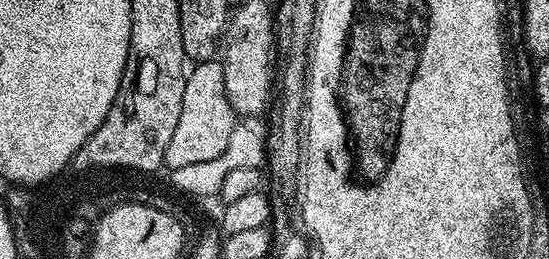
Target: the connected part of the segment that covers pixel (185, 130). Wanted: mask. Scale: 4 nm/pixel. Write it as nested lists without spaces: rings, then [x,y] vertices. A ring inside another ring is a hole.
[[[222,60],[198,62],[187,75],[181,119],[163,156],[166,168],[172,170],[189,167],[192,163],[205,163],[208,159],[217,159],[217,155],[221,155],[221,151],[229,147],[229,135],[233,135],[236,123],[236,111],[227,98]]]

